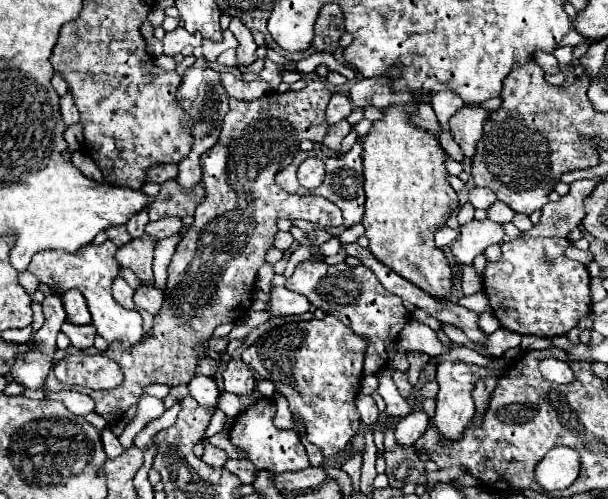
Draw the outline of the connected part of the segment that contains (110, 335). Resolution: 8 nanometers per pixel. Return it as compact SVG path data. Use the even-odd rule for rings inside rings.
M104 242L100 246L88 244L80 252L64 252L64 250L40 250L32 256L32 262L28 270L44 284L48 284L52 290L66 292L66 290L80 290L88 302L90 314L92 314L92 324L96 326L98 334L108 342L120 342L126 348L136 346L142 340L142 316L138 310L126 310L118 306L112 298L110 286L114 278L118 276L120 266L116 266L114 254L116 246L112 242Z

